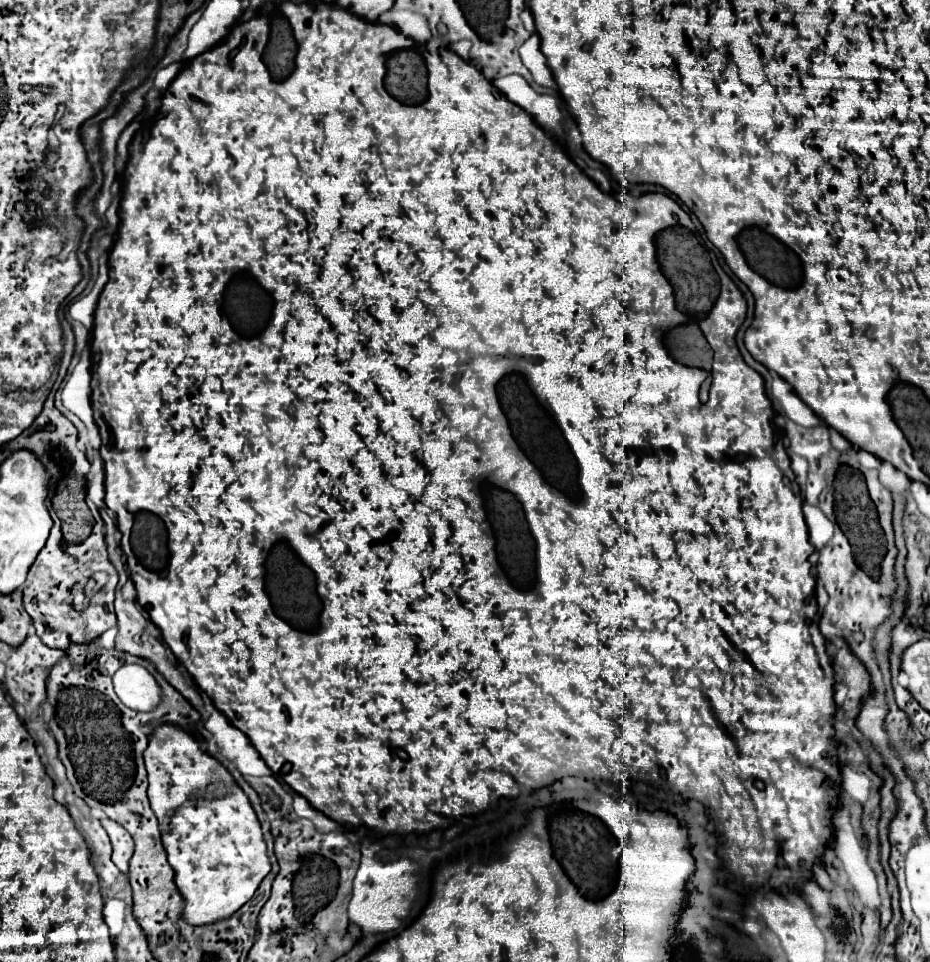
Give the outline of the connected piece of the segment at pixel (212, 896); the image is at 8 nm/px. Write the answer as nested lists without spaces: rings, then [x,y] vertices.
[[[158,726],[154,730],[150,744],[144,752],[144,762],[150,782],[150,806],[160,822],[164,850],[168,854],[170,866],[176,872],[176,886],[186,900],[184,920],[188,924],[210,924],[232,916],[242,904],[246,904],[254,896],[256,888],[270,872],[270,860],[266,856],[266,844],[262,838],[260,822],[250,806],[248,796],[216,758],[208,756],[192,736],[174,726]]]

